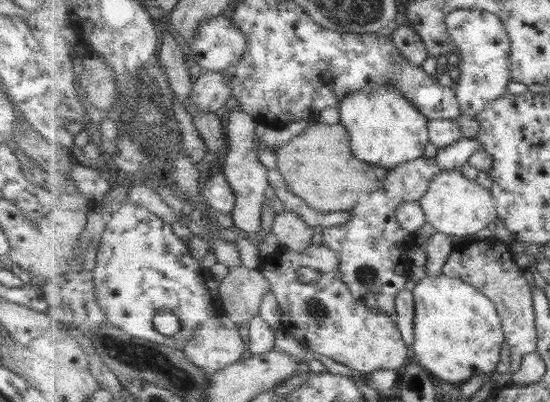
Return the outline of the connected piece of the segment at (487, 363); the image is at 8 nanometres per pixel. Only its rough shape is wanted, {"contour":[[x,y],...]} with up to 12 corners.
{"contour":[[451,276],[413,288],[412,354],[436,379],[488,376],[507,341],[495,304]]}

